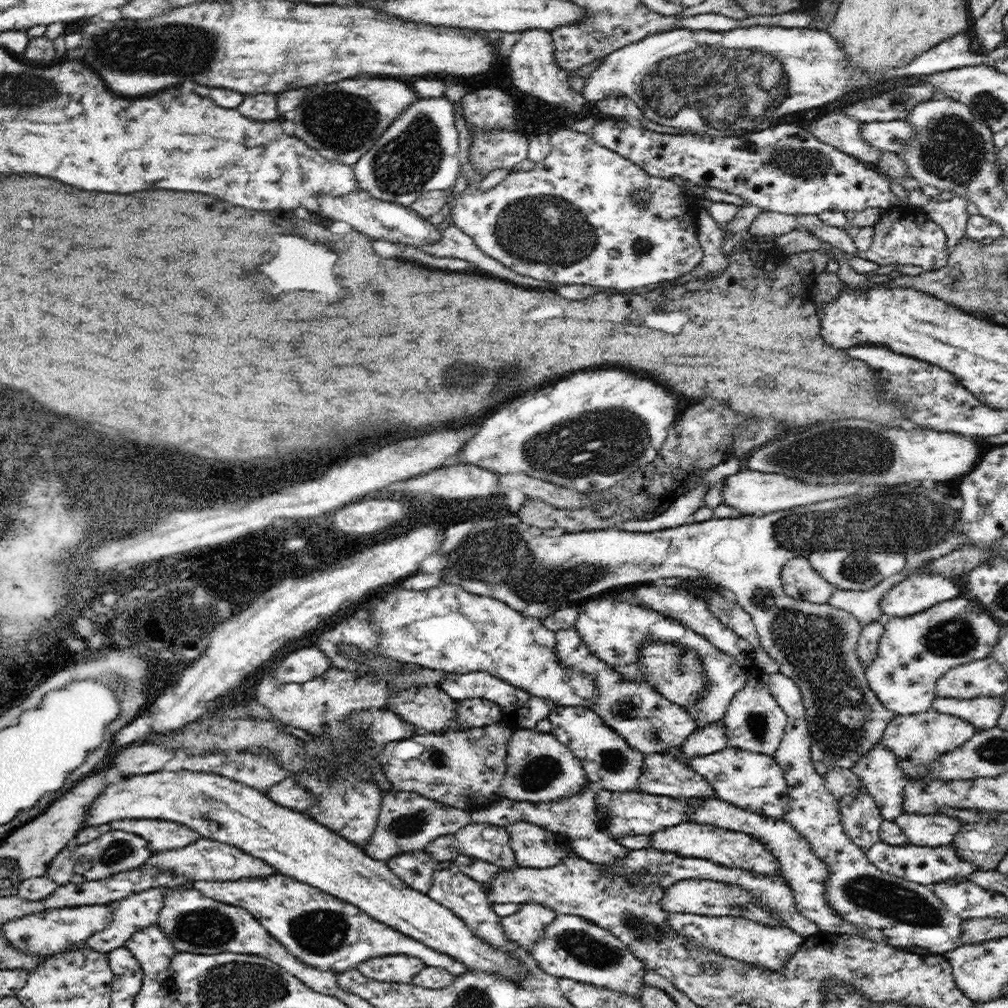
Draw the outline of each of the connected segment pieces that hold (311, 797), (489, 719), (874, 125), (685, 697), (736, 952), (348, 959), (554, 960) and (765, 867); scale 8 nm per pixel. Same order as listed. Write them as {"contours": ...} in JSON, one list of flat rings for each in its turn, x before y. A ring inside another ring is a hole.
{"contours":[[[287,776,282,782,272,785,266,794,276,804,305,814,319,804,319,798,316,798,315,794,302,786,293,776]],[[467,698,458,702,459,722,464,728,483,727,501,722,502,708,485,698,472,700]],[[889,120,884,122,864,122,860,124,862,138,882,152,904,151,904,142,912,139,913,128,906,121]],[[648,641,642,648,643,673,649,682,670,703,688,707,694,704,704,690,705,674,701,670,700,657,684,645,670,645,660,641]],[[670,913,668,925,678,935,692,939,692,944,696,944,696,947,708,948,708,951,716,951,718,954,727,955,728,958,736,958,756,967,768,968,770,971,781,970,789,962,788,958,798,951,806,940,787,927,771,928,762,926,759,922,748,921,748,918,732,916]],[[279,872,263,879,193,881,192,888,214,901,248,910,272,937,300,961,316,969,332,970,338,976,345,971,358,969,362,962,369,960,368,958,388,954,405,954,419,958,425,966,445,969,455,977,467,972,464,965,454,961,448,954,429,948,422,942,384,925,383,922,376,921,353,904]],[[558,913,556,919,538,942,534,942,531,955,544,973,559,980,568,978,582,984,604,987,616,993,638,997,644,986,648,966,640,960,630,947,608,930,600,928,583,917]],[[686,820,679,825,650,834,654,849,673,852,683,857,705,858,728,868,739,868,762,876,781,876,780,863,766,845,752,835,726,830,712,824]]]}

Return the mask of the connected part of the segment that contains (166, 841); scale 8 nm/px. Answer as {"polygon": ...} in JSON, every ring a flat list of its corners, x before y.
{"polygon":[[131,819,109,822,108,828,129,832,144,837,154,853,183,849,201,836,189,826,174,822,153,819]]}

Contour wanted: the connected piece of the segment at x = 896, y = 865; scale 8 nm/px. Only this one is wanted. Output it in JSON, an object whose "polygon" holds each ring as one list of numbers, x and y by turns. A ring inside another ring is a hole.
{"polygon":[[876,842,872,848,866,850,866,857,882,872,890,873,906,881,917,882,932,886,934,882,954,881,958,878,969,878,975,872,975,866,967,859,960,858,954,850,955,846,916,846,910,842,903,845,890,845,885,842]]}

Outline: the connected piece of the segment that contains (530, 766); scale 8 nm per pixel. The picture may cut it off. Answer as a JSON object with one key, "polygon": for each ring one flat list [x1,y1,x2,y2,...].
{"polygon":[[515,729,507,746,507,771,500,783,500,796,511,801,559,801,588,785,587,774,580,759,551,732,538,729]]}

